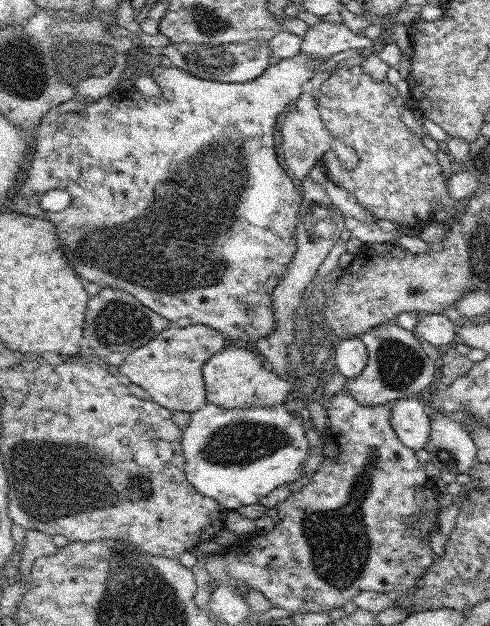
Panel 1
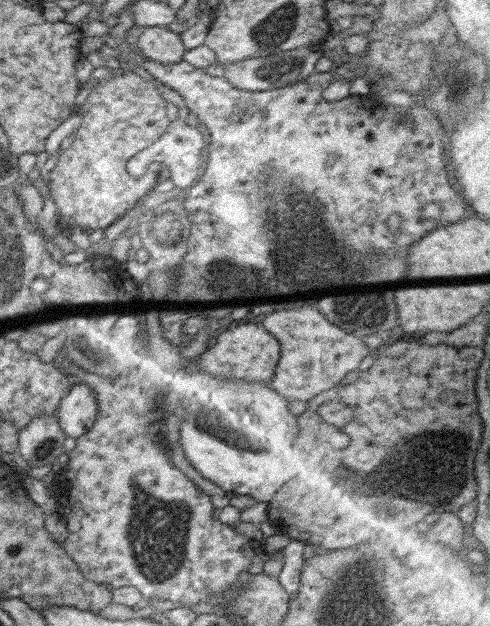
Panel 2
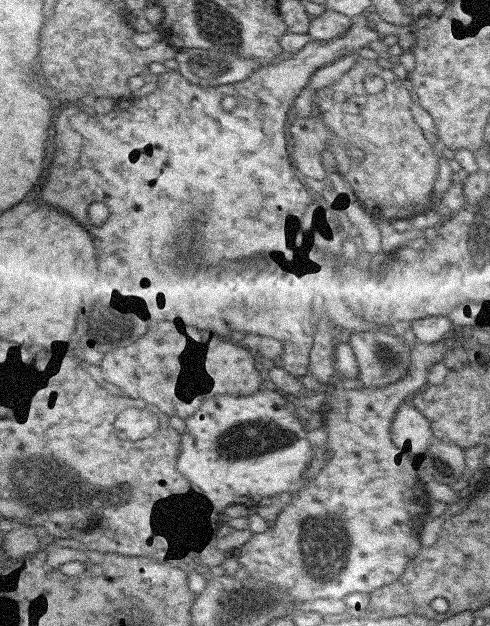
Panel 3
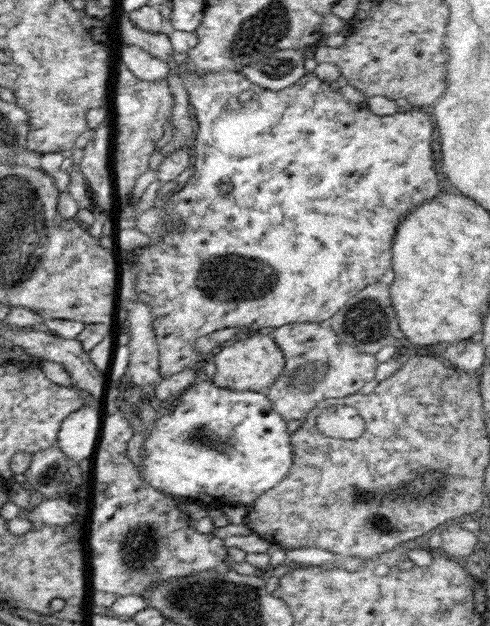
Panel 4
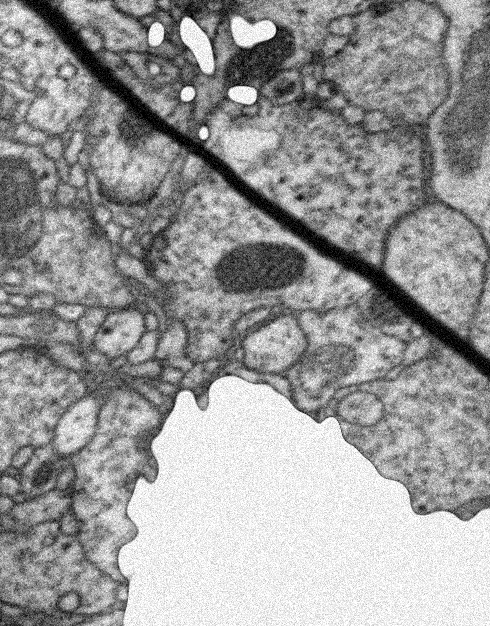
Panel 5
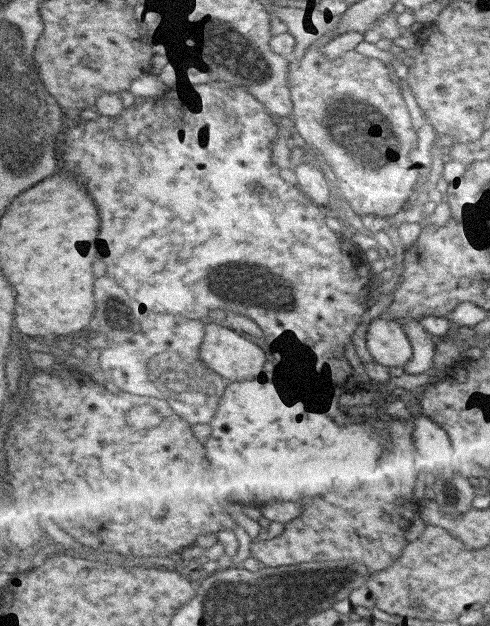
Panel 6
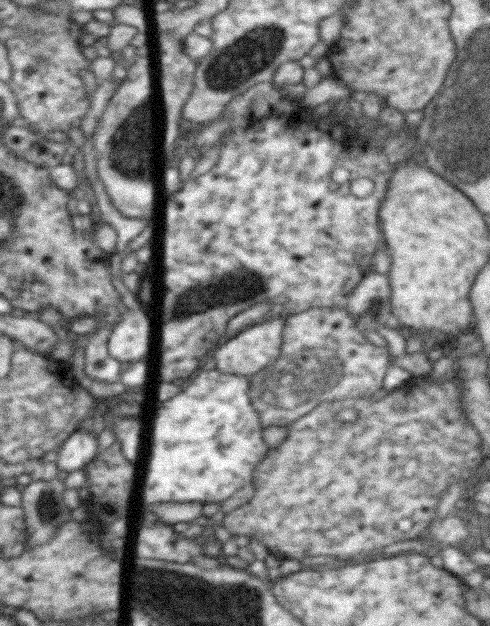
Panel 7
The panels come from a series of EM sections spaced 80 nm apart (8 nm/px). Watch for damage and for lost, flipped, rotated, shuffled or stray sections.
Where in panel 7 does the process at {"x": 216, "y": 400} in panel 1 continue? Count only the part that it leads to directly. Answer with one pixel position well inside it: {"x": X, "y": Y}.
{"x": 251, "y": 352}

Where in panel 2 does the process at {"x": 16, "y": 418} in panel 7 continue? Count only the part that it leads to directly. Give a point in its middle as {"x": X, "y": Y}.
{"x": 0, "y": 382}

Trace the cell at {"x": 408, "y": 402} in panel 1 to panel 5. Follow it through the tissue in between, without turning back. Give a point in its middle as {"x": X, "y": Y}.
{"x": 76, "y": 427}

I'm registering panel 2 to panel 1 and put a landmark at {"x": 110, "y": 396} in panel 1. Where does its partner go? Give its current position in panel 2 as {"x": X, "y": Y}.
{"x": 371, "y": 382}

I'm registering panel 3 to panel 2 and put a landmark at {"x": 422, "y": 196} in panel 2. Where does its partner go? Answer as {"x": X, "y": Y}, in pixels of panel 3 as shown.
{"x": 71, "y": 186}

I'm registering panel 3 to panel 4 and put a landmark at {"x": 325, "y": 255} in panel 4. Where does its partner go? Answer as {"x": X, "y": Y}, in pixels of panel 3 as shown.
{"x": 162, "y": 256}

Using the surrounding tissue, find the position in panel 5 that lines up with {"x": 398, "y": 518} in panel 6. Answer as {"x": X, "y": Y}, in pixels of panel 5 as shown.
{"x": 91, "y": 510}

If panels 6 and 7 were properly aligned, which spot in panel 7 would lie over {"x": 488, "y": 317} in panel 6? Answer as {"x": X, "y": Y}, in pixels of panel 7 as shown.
{"x": 28, "y": 318}

